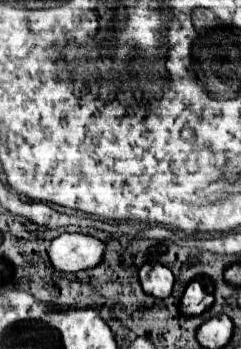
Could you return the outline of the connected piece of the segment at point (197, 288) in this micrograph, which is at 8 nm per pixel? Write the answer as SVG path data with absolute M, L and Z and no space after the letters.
M193 280L181 298L181 312L185 316L199 316L211 304L213 304L213 292L207 288L205 282Z

